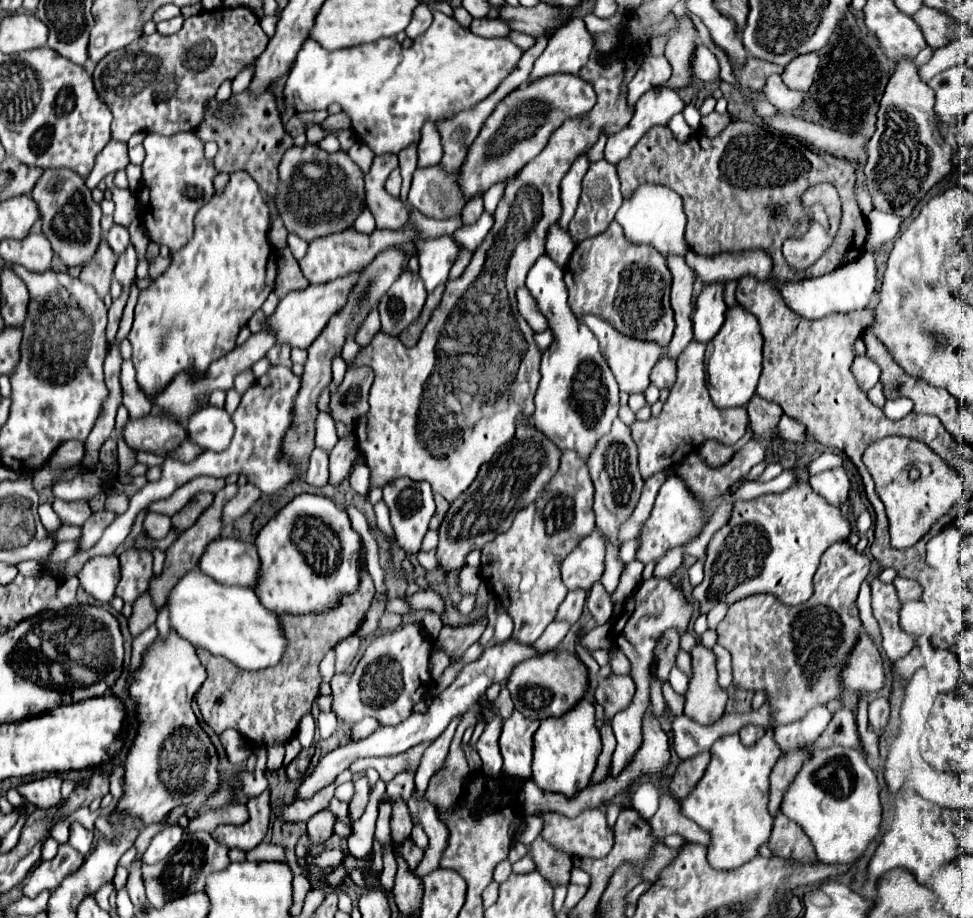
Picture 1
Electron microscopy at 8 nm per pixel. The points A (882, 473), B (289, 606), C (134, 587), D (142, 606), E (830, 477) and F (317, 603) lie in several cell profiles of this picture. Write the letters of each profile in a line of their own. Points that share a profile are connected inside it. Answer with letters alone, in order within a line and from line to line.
A
B F
C
D
E

